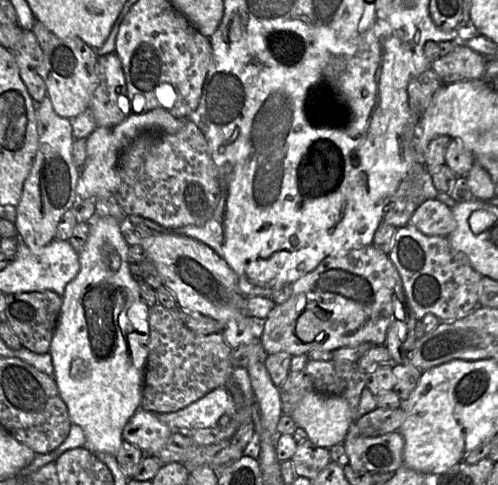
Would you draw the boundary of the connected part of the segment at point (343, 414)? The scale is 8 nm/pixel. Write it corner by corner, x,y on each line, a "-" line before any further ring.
314,392
301,399
291,417
312,443
327,449
343,443
355,423
346,399

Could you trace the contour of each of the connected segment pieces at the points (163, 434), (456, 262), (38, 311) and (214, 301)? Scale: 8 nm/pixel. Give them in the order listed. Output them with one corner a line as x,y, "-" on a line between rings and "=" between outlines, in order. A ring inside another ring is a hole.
139,408
125,424
122,431
123,440
137,446
144,453
144,455
150,455
150,456
156,455
165,446
170,435
173,432
178,432
178,431
172,431
165,423
161,422
157,414
161,413
154,413
=
408,224
397,228
388,256
401,277
408,306
417,320
433,314
440,321
452,321
479,307
478,286
482,276
451,246
448,237
428,236
=
54,291
22,292
6,295
2,318
18,336
22,346
37,354
48,353
62,306
62,297
=
160,233
142,240
142,247
146,255
154,262
163,279
163,285
175,295
177,308
197,312
218,321
222,325
221,333
232,349
250,345
257,339
252,331
253,317
245,314
247,297
243,295
238,287
238,277
227,262
212,248
187,236

